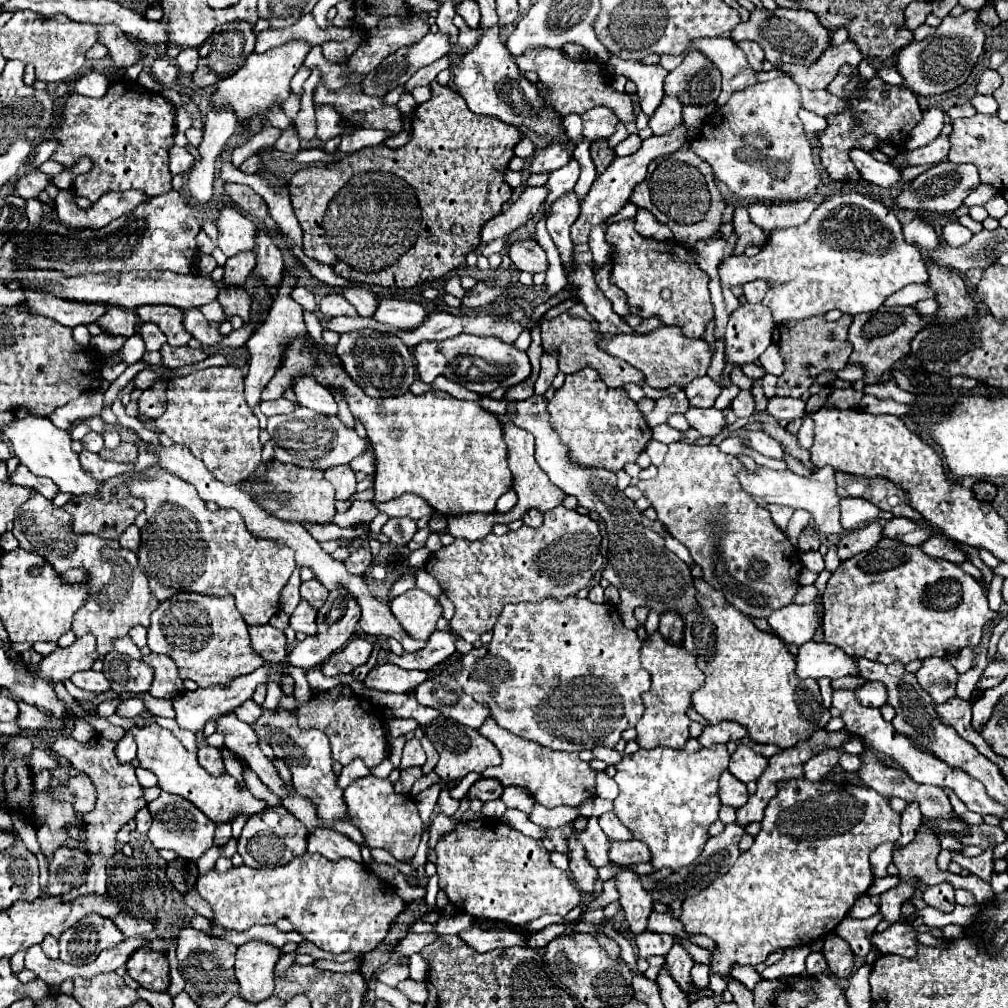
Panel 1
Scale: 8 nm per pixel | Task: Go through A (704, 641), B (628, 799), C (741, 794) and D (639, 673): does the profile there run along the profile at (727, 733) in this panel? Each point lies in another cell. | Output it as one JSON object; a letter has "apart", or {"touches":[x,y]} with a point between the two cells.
{"A":{"touches":[734,721]},"B":{"touches":[711,745]},"C":"apart","D":"apart"}

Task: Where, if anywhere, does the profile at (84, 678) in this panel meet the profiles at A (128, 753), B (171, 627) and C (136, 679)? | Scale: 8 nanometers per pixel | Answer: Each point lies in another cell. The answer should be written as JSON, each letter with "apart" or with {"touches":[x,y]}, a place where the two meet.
{"A":"apart","B":"apart","C":{"touches":[107,679]}}

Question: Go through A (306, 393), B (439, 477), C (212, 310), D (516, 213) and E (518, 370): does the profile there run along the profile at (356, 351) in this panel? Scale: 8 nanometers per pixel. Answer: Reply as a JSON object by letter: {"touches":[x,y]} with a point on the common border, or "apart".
{"A":"apart","B":{"touches":[365,391]},"C":"apart","D":"apart","E":{"touches":[415,363]}}

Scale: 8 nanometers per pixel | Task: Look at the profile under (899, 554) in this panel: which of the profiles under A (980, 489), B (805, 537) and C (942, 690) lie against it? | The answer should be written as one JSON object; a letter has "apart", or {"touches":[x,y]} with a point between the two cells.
{"A":"apart","B":"apart","C":{"touches":[936,656]}}

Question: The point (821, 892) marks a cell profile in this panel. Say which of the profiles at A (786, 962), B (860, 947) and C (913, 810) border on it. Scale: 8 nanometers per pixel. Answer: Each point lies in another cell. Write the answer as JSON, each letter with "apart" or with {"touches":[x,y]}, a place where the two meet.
{"A":{"touches":[795,947]},"B":{"touches":[840,922]},"C":{"touches":[899,829]}}

